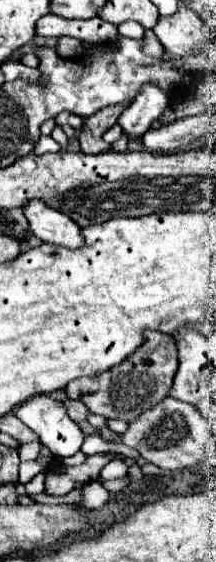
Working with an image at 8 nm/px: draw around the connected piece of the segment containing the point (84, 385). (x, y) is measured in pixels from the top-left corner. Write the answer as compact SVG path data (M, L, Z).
M147 330L147 342L143 342L143 346L139 346L131 358L125 358L119 366L113 366L95 378L77 378L75 382L69 382L65 392L71 400L83 402L93 414L131 422L167 396L167 390L171 388L177 372L177 364L177 346L173 336Z

